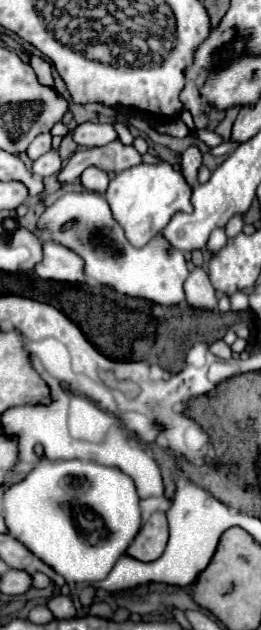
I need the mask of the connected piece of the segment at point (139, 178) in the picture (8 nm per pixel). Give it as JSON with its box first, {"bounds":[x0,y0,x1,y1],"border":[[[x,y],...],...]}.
{"bounds":[106,161,192,247],"border":[[[158,161],[154,165],[140,163],[136,167],[130,167],[122,173],[118,173],[106,191],[106,201],[112,207],[112,213],[116,213],[116,221],[124,225],[126,237],[134,247],[144,247],[156,233],[160,233],[172,219],[172,215],[184,211],[192,211],[192,187],[184,179],[180,171],[176,171],[170,163]]]}

